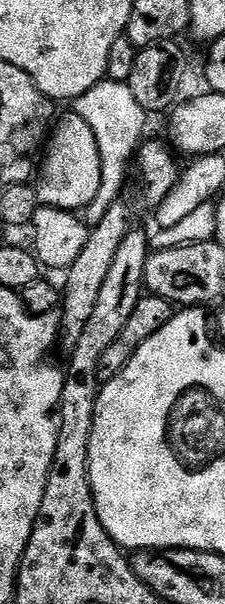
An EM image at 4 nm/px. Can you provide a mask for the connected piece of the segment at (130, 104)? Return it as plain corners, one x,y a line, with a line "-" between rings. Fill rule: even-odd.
103,80
98,83
94,95
82,96
74,101
74,113
84,120
96,137
100,149
101,183
96,197
84,209
84,221
87,226
99,224
108,209
119,202
119,193
126,179
126,165
133,162
146,131
148,113
143,109
127,83

